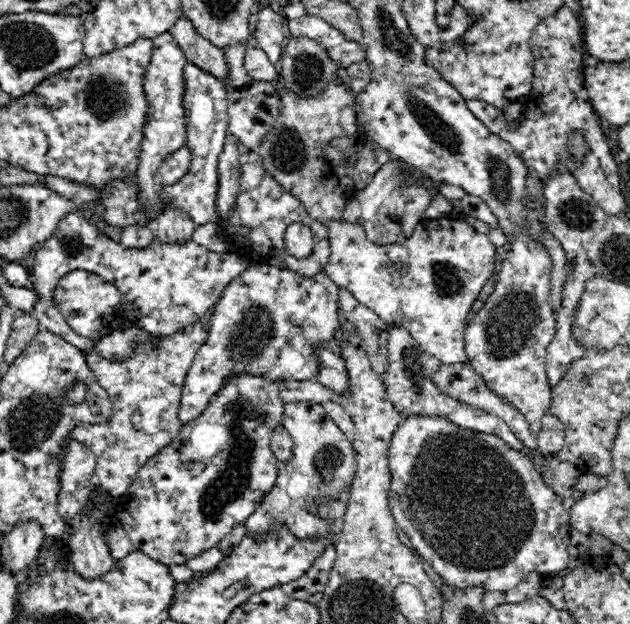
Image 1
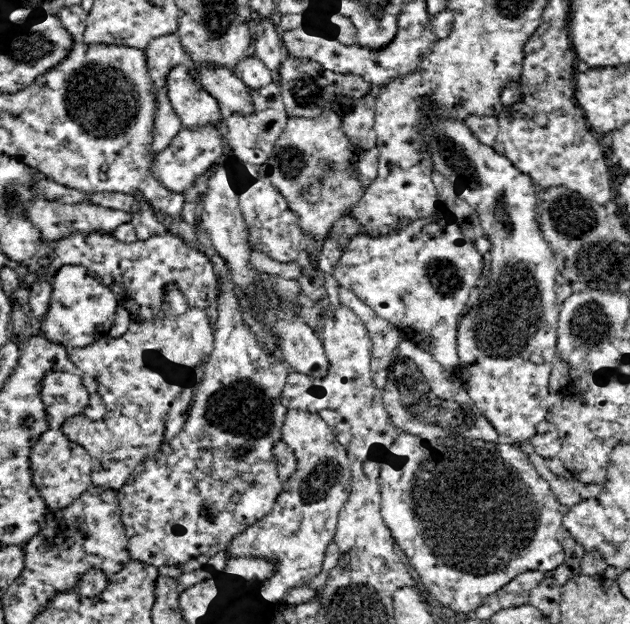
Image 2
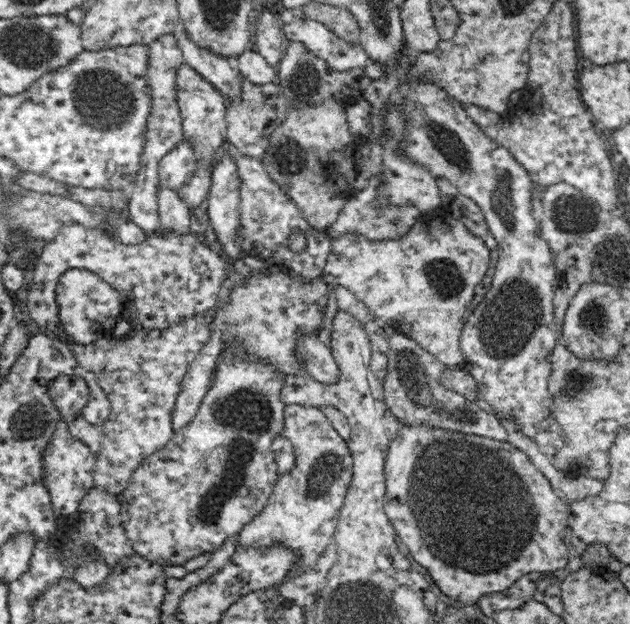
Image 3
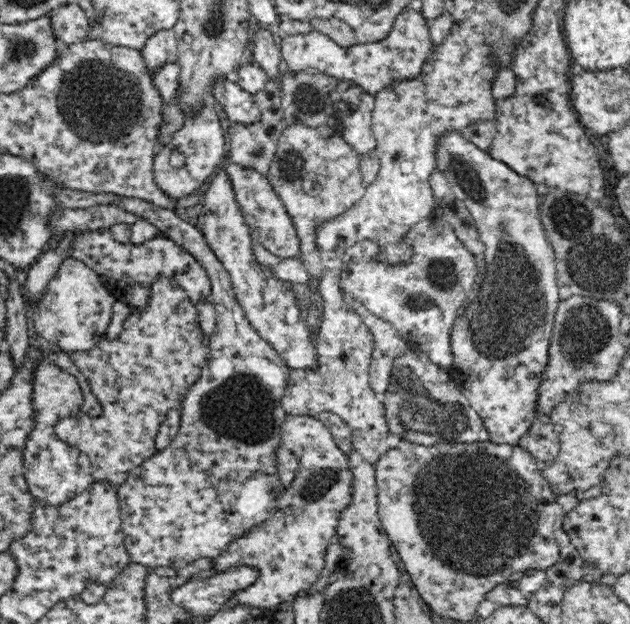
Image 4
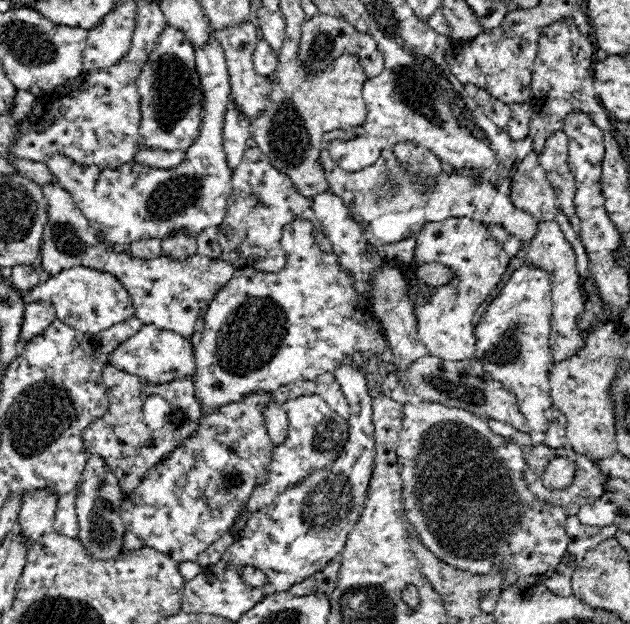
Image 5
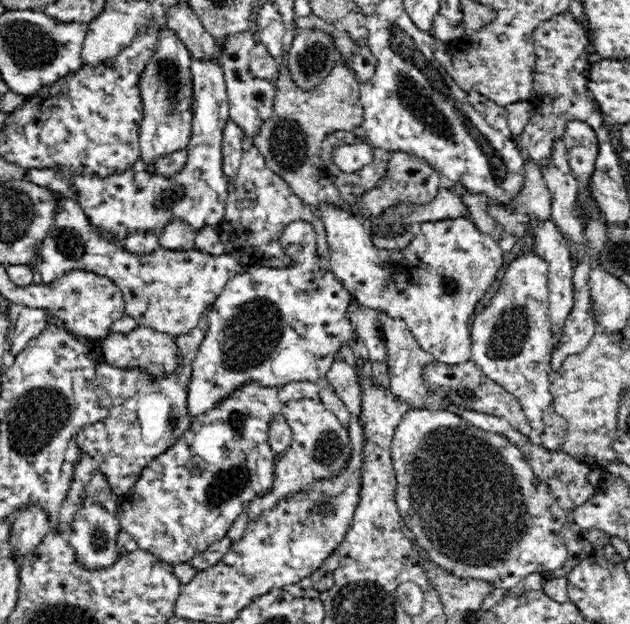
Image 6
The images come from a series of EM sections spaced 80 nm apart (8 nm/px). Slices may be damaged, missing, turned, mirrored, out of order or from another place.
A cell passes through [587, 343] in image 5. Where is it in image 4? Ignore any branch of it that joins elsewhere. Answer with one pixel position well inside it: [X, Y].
[622, 405]

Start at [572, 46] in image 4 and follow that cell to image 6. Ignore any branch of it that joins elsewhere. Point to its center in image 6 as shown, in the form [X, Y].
[622, 22]

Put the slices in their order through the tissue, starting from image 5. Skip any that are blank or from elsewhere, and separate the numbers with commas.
5, 6, 1, 3, 2, 4

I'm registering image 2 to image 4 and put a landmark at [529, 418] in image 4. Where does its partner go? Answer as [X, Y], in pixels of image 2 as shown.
[529, 418]

